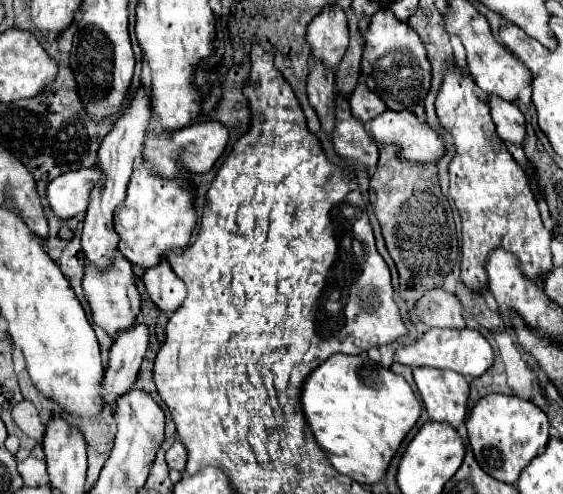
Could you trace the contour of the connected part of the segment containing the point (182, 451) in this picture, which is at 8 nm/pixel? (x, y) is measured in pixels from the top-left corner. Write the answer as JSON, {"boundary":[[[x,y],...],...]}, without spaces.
{"boundary":[[[174,442],[172,444],[172,448],[166,452],[166,462],[168,462],[168,466],[170,468],[174,468],[174,470],[178,470],[178,472],[184,472],[184,468],[186,468],[186,448],[184,448],[184,444],[182,442]]]}

